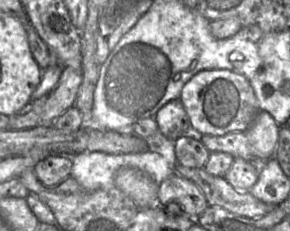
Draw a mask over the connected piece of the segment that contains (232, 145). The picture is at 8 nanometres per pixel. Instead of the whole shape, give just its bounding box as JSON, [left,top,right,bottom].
[201,131,266,175]

